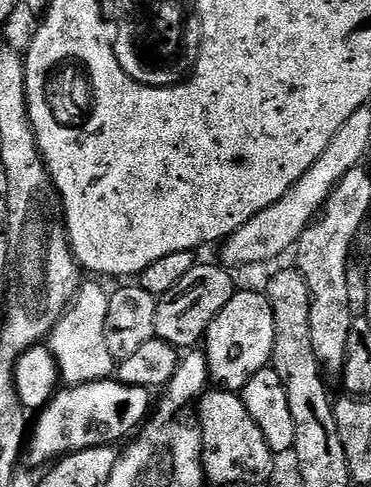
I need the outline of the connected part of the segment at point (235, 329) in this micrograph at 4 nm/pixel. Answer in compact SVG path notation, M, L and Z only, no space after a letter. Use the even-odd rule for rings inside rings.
M238 290L220 308L220 316L212 320L204 339L206 363L210 369L210 382L215 387L240 392L256 372L267 369L274 356L276 320L272 316L272 304L265 293Z

